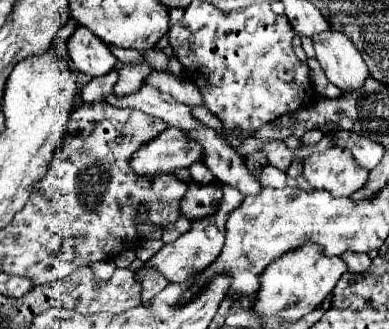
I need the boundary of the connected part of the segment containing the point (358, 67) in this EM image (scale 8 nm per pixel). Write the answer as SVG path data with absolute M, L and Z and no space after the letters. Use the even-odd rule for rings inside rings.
M326 30L312 38L316 58L326 72L328 80L342 92L362 88L368 78L368 68L344 32Z

